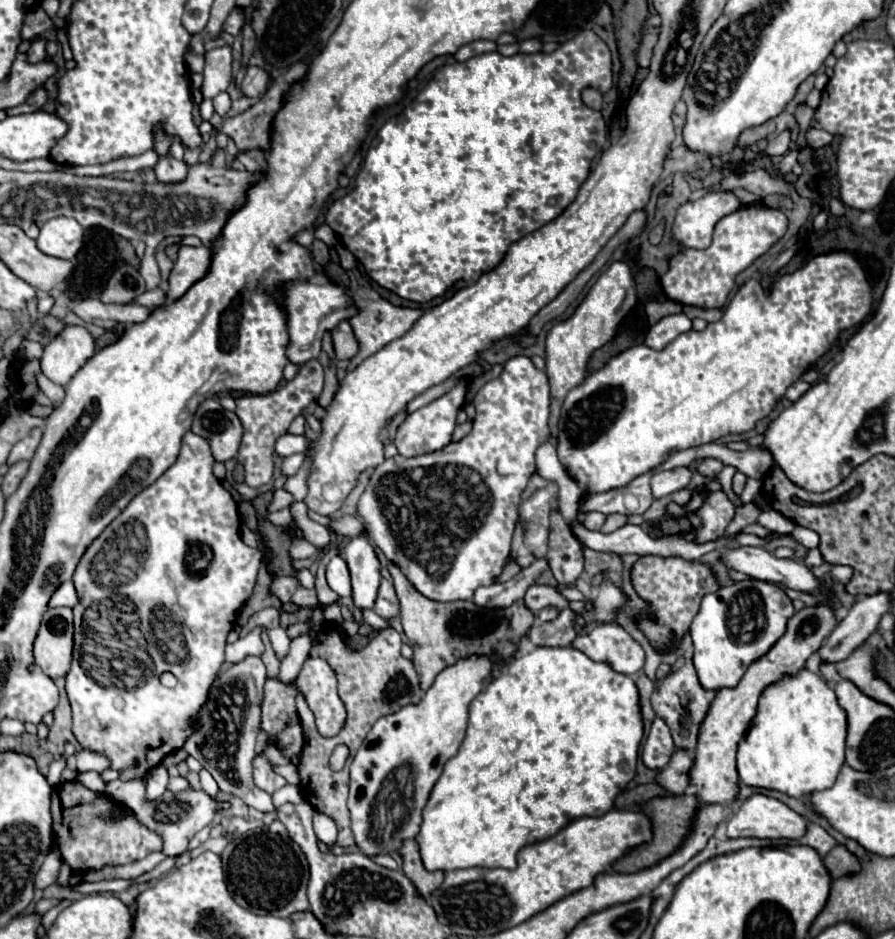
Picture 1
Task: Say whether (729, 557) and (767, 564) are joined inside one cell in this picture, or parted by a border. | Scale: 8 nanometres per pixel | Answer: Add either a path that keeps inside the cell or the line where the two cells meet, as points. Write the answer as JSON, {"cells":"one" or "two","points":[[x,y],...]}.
{"cells":"one","points":[[748,561]]}

